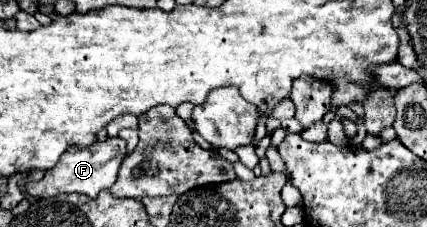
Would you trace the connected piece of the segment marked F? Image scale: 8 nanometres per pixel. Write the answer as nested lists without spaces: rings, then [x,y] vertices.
[[[107,138],[105,142],[93,142],[85,148],[77,148],[71,146],[65,156],[61,156],[61,160],[45,172],[45,176],[39,182],[29,182],[27,184],[27,192],[31,196],[43,198],[43,196],[57,196],[63,192],[79,192],[79,194],[87,194],[89,198],[95,198],[101,190],[111,188],[111,184],[117,180],[121,162],[127,156],[127,142],[123,138]]]

